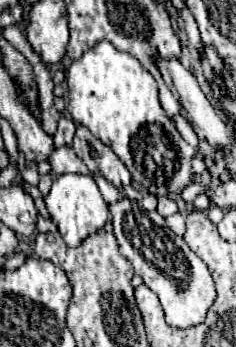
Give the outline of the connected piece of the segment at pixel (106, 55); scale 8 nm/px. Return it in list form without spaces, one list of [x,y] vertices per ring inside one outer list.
[[[98,41],[80,59],[72,61],[66,73],[66,81],[70,87],[68,111],[74,123],[88,127],[94,137],[112,147],[134,179],[136,179],[134,169],[136,167],[142,169],[142,163],[146,163],[144,159],[154,159],[152,151],[146,149],[146,125],[150,123],[162,125],[164,135],[170,139],[168,149],[190,149],[180,139],[176,125],[168,117],[164,117],[154,77],[142,67],[142,63],[136,57],[118,51],[110,41]]]

